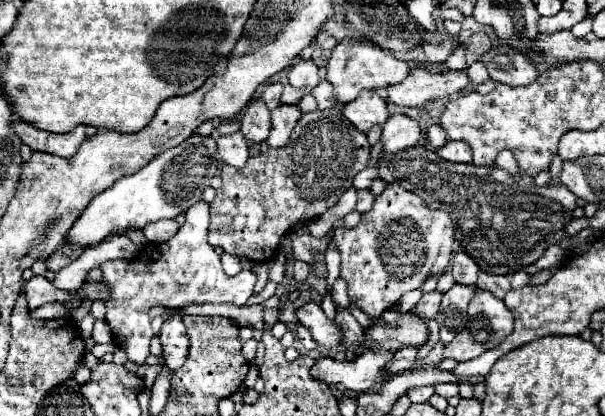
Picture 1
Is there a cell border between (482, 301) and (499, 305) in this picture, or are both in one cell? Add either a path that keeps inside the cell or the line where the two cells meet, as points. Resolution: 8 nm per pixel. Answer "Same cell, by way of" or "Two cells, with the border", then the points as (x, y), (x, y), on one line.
Same cell, by way of (491, 305)

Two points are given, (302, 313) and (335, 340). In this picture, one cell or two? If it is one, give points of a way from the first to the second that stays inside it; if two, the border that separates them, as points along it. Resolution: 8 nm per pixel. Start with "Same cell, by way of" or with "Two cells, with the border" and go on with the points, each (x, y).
Same cell, by way of (318, 329)

